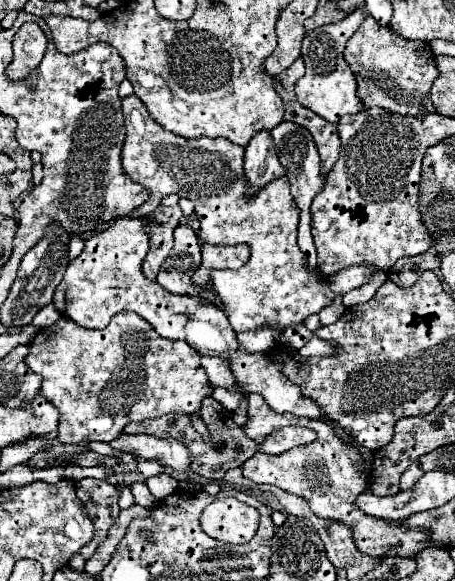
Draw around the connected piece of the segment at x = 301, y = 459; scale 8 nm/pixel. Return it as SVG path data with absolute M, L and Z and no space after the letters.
M249 393L247 399L249 399L249 421L243 429L257 443L263 443L263 439L269 433L273 433L285 425L301 425L301 427L309 427L317 433L315 443L305 445L305 447L295 447L283 455L267 455L261 451L255 453L249 461L243 463L243 475L247 479L251 479L255 483L269 483L287 493L303 497L315 515L347 525L353 533L357 549L363 551L365 555L413 559L419 551L429 547L429 541L431 541L429 531L423 531L421 527L407 529L401 523L389 523L385 519L369 517L355 505L357 495L361 495L361 491L365 491L369 487L367 469L363 467L361 453L355 447L345 445L345 441L341 441L335 435L335 429L331 425L327 425L321 419L279 415L265 403L265 399L261 399L261 395Z

